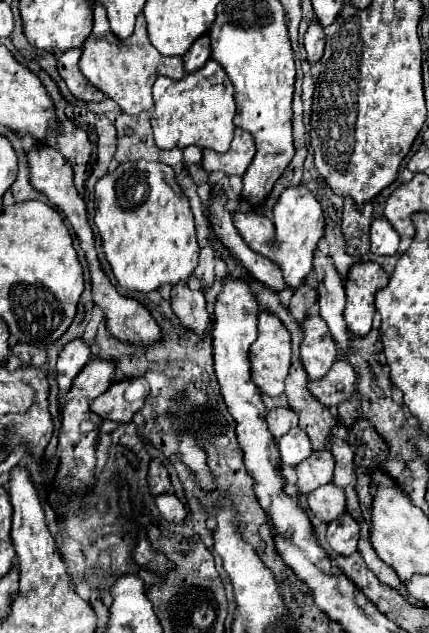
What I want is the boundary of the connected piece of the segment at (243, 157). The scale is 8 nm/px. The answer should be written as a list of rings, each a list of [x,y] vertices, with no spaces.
[[[236,129],[232,147],[226,153],[216,153],[212,149],[202,149],[202,167],[208,173],[224,173],[224,175],[244,175],[252,157],[254,157],[254,139],[248,131]]]

